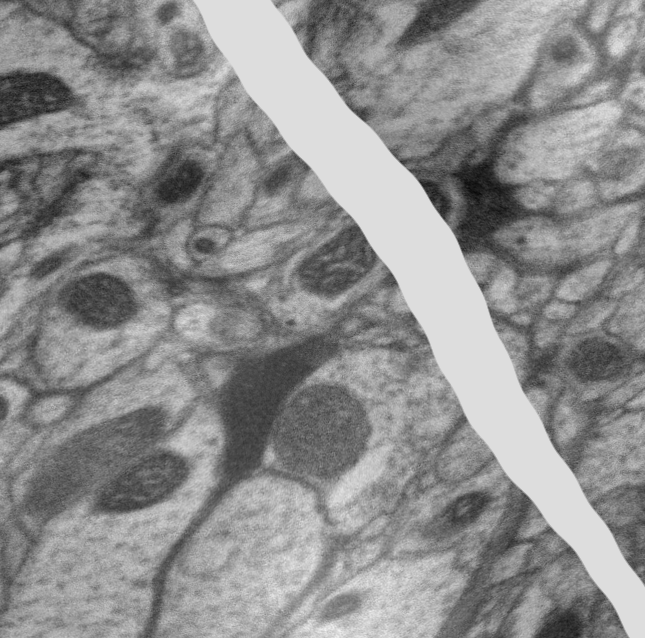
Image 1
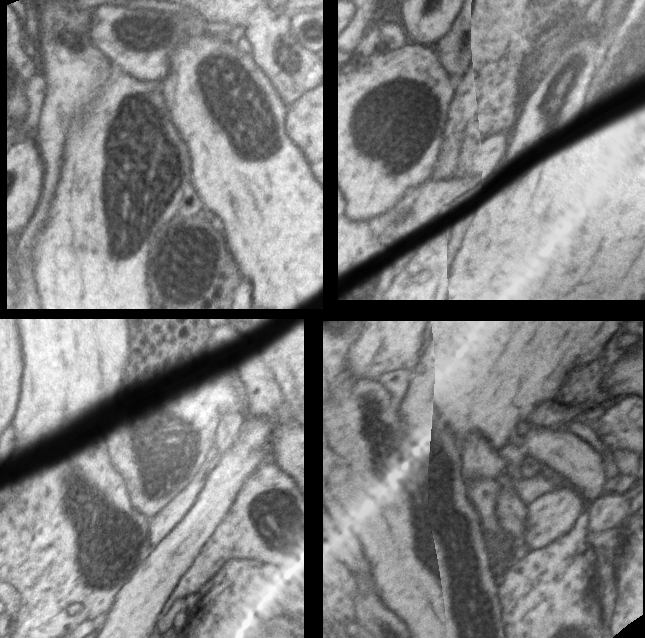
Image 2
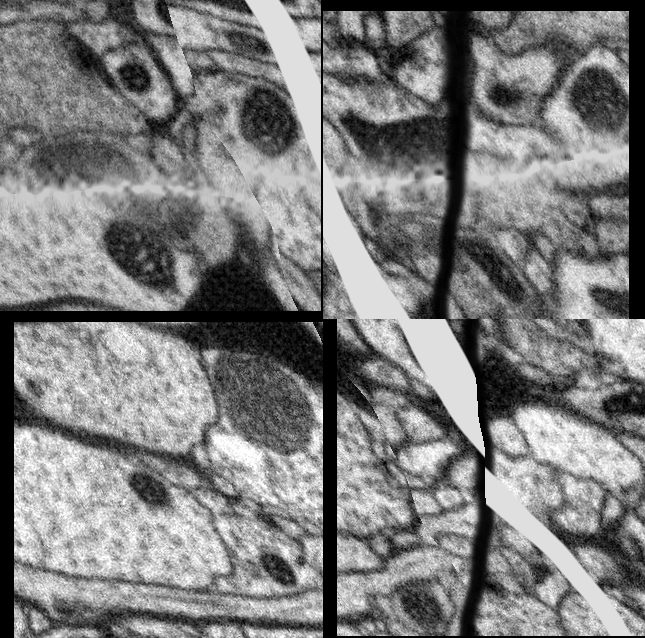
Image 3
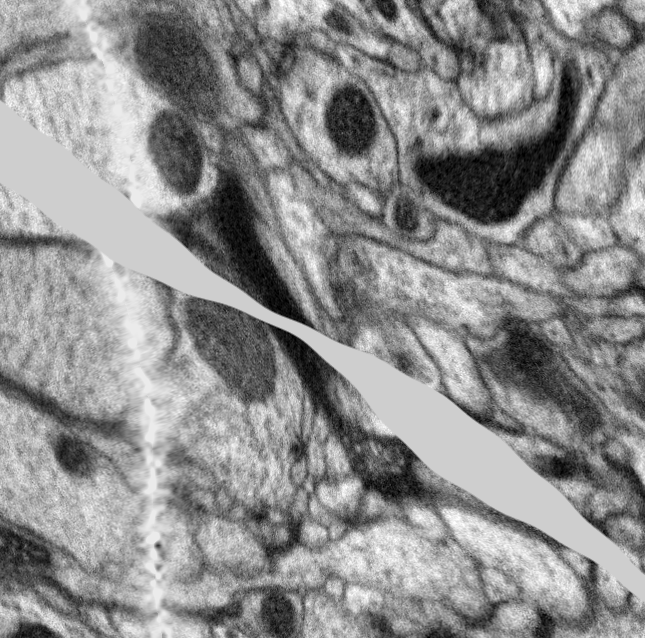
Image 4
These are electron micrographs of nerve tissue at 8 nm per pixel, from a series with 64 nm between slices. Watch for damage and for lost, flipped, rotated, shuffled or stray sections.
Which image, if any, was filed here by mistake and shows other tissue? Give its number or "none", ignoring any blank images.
2

